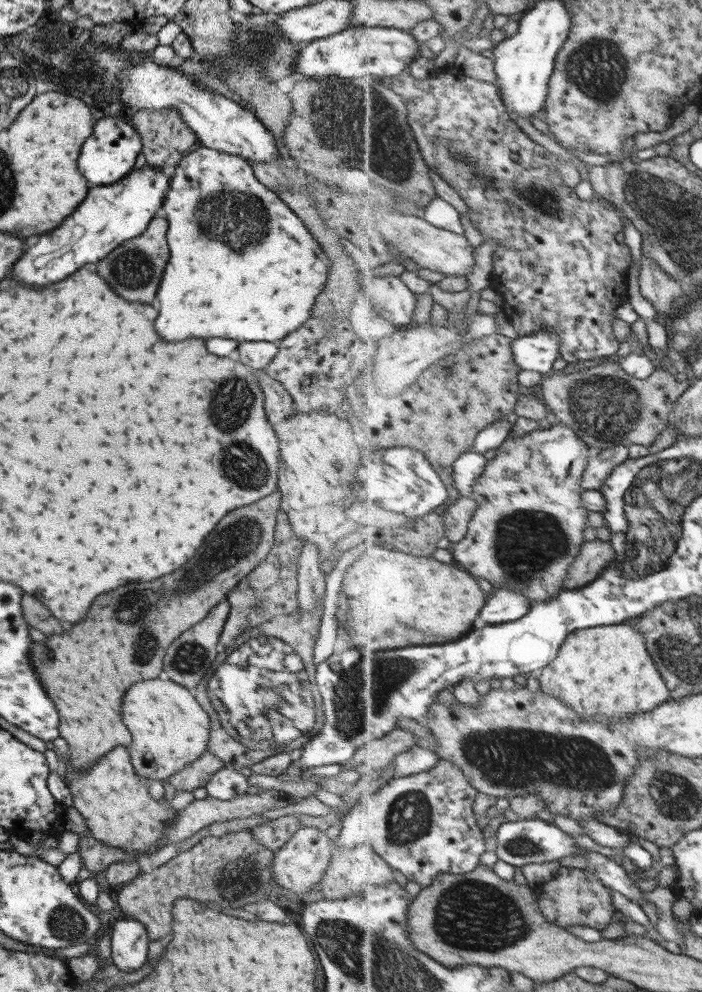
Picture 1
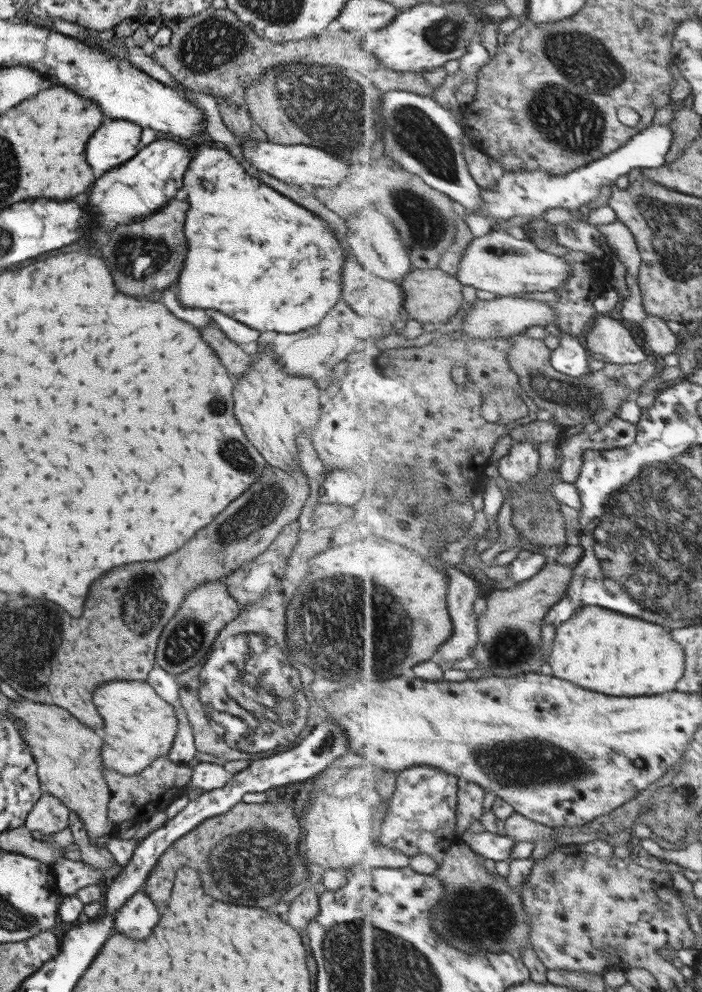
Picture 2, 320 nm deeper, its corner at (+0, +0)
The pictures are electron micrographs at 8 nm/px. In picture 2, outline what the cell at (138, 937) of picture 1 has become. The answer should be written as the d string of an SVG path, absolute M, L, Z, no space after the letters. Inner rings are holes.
M140 890L133 894L116 912L116 930L130 938L146 938L158 922L156 906Z

